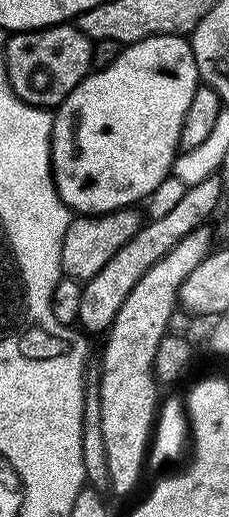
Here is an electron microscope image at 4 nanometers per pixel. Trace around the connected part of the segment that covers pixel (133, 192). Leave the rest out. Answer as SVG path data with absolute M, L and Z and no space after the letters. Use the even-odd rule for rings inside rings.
M155 35L125 46L121 51L124 52L112 63L116 71L93 70L54 111L52 174L56 192L66 206L80 215L104 215L107 211L132 207L139 199L147 200L158 189L159 183L170 175L172 162L178 157L176 146L179 148L182 143L184 118L201 82L192 44L185 36ZM123 74L132 75L133 81L148 92L138 96L133 103L115 103L112 95L119 93Z

